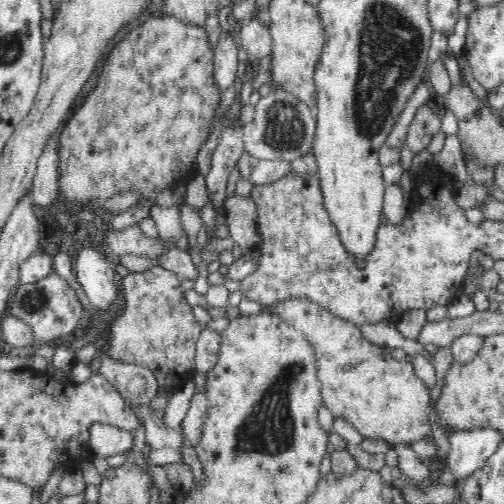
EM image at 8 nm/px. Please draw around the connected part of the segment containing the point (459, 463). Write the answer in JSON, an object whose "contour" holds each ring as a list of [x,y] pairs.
{"contour":[[[489,428],[456,431],[450,438],[447,459],[454,481],[460,482],[470,477],[470,474],[474,474],[476,470],[482,469],[488,457],[496,452],[502,442],[502,433]]]}

